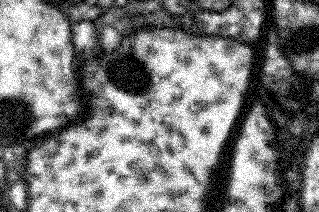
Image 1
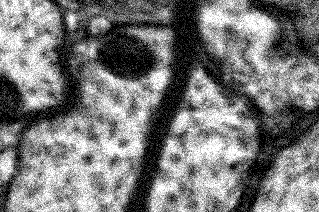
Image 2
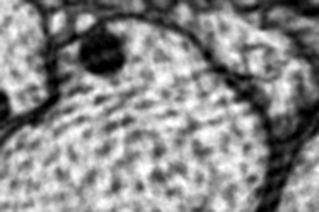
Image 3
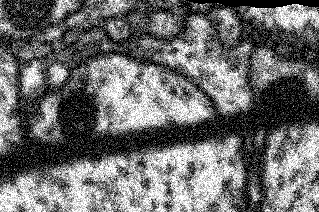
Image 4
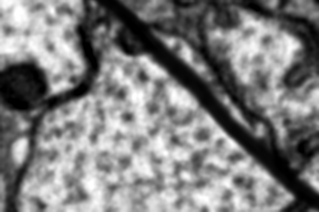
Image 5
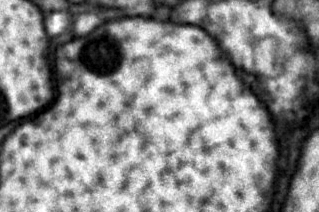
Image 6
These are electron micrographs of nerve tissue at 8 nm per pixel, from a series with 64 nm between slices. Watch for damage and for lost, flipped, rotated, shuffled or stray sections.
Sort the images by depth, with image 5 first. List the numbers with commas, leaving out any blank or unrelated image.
5, 2, 3, 6, 1, 4

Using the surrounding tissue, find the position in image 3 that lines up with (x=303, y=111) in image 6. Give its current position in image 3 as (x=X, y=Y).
(x=297, y=117)

